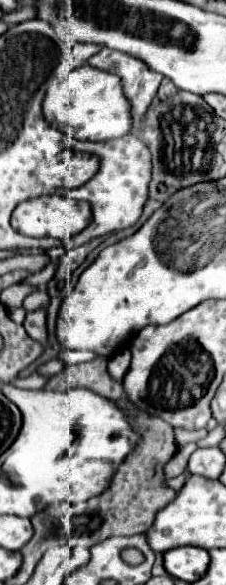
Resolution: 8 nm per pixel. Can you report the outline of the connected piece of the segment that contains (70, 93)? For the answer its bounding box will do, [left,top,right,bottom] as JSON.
[43,64,131,142]

